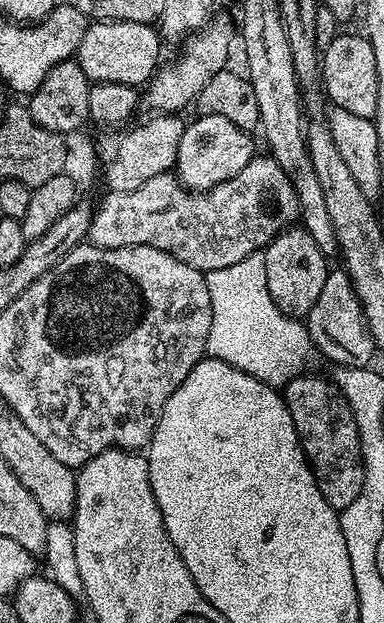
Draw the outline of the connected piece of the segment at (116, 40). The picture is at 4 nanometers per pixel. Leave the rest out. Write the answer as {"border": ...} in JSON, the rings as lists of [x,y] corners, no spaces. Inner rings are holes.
{"border":[[[104,22],[90,23],[81,40],[77,61],[88,82],[129,84],[139,88],[151,81],[159,62],[161,39],[158,29],[145,22]],[[159,62],[159,63],[158,63]]]}

